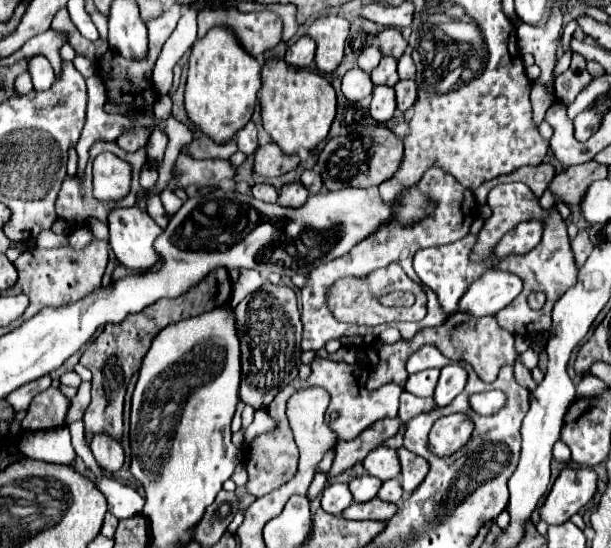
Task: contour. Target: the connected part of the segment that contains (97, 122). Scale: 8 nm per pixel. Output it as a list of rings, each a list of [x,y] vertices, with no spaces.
[[[90,76],[90,80],[86,80],[86,84],[88,84],[88,114],[86,114],[86,124],[84,124],[82,136],[76,144],[78,176],[84,172],[84,166],[88,160],[88,150],[96,140],[116,140],[122,132],[134,130],[134,122],[128,120],[126,116],[106,114],[102,110],[106,90],[98,76]]]

